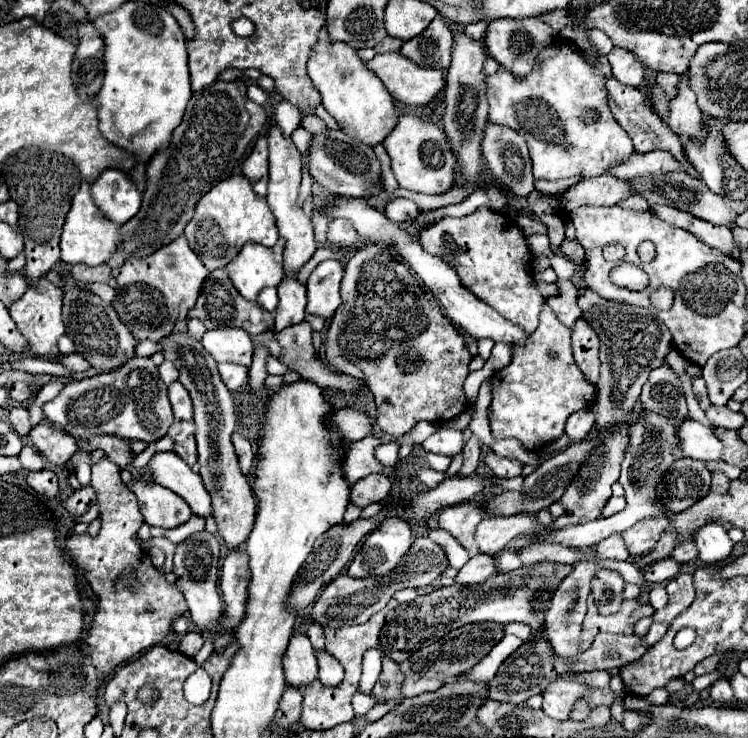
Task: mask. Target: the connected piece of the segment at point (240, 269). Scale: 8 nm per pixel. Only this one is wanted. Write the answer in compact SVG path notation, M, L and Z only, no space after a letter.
M282 238L272 248L248 242L246 246L242 246L238 256L224 268L234 288L246 300L256 300L262 288L280 284L280 280L284 278L282 272L284 244L286 242Z

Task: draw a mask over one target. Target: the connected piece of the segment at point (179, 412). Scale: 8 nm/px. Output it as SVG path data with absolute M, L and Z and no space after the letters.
M174 382L168 386L168 398L172 402L172 410L176 420L192 420L192 408L190 408L190 394L186 388L182 388L180 382Z

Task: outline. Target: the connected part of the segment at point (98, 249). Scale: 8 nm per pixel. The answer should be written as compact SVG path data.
M82 184L78 194L72 200L72 208L66 216L64 228L62 228L62 240L60 240L60 248L62 248L62 262L64 264L86 264L86 266L98 266L110 260L112 252L116 250L116 244L120 240L120 226L114 224L112 220L108 220L94 204L92 196L90 196L90 184Z

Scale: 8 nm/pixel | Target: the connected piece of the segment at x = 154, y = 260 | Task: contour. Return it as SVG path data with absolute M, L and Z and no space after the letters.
M178 236L178 240L168 244L166 248L160 248L152 256L142 260L130 256L120 268L114 270L118 290L112 306L136 338L160 342L172 332L176 320L188 318L188 310L194 308L208 274L210 272L206 270L202 260L190 250L188 240L184 236Z

